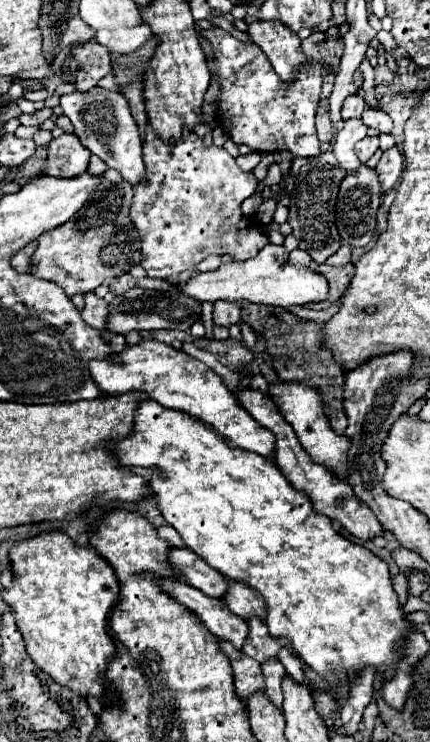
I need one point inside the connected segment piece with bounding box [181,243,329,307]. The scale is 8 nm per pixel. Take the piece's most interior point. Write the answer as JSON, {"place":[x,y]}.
{"place":[268,278]}

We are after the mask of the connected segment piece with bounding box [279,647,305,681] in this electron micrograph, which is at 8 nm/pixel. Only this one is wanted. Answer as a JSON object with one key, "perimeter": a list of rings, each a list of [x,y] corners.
{"perimeter":[[[281,647],[281,657],[279,657],[279,661],[285,665],[287,673],[289,673],[295,681],[303,681],[303,679],[305,679],[305,677],[303,677],[303,663],[301,663],[293,653],[289,653],[289,649]]]}

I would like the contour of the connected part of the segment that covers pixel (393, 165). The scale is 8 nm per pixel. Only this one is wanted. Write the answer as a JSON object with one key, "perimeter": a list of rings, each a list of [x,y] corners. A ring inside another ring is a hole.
{"perimeter":[[[391,147],[391,149],[383,151],[383,157],[377,163],[377,173],[379,173],[379,179],[381,179],[383,191],[391,189],[397,183],[401,171],[403,171],[403,157],[401,157],[399,149]]]}

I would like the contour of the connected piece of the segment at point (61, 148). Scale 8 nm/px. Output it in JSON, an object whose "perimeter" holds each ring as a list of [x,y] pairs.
{"perimeter":[[[63,133],[53,139],[47,147],[47,167],[45,175],[53,177],[75,177],[87,171],[89,151],[77,141],[75,133]]]}

